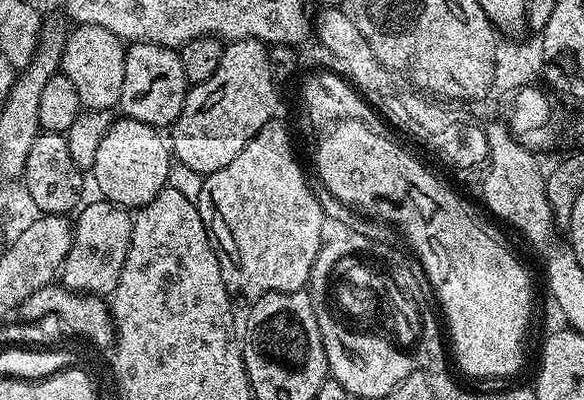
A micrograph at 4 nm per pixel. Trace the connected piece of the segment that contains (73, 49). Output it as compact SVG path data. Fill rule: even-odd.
M85 23L73 26L68 32L68 40L62 53L60 71L66 77L70 77L70 82L78 92L80 106L84 109L106 109L112 111L119 108L122 97L122 80L126 78L126 57L124 52L125 44L110 29L102 29L102 25L86 25Z

